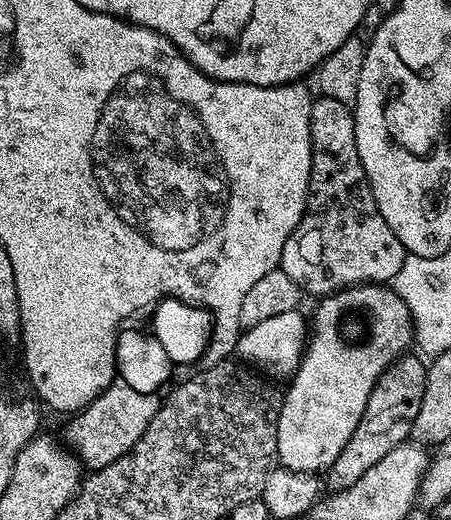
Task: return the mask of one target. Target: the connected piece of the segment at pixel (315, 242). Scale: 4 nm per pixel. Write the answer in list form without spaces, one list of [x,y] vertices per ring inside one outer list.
[[[316,96],[311,103],[311,174],[307,206],[281,251],[279,268],[285,271],[285,275],[289,275],[289,279],[293,279],[293,283],[297,283],[304,294],[330,295],[341,289],[350,289],[353,285],[392,282],[408,256],[401,239],[393,235],[393,227],[385,223],[371,189],[367,186],[367,176],[357,155],[352,106],[337,103],[337,99]]]

